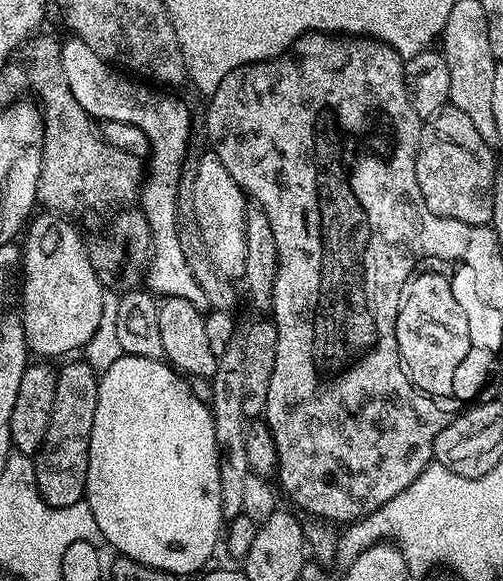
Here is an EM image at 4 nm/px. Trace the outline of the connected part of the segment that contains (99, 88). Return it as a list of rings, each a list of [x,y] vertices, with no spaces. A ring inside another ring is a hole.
[[[75,36],[68,38],[61,43],[61,61],[76,102],[91,119],[137,126],[149,140],[150,155],[138,199],[150,232],[150,258],[144,273],[145,289],[162,298],[182,297],[193,304],[205,305],[204,292],[188,268],[178,232],[179,179],[186,164],[184,158],[192,132],[189,108],[178,97],[168,93],[171,91],[134,79],[102,60],[82,39]]]

